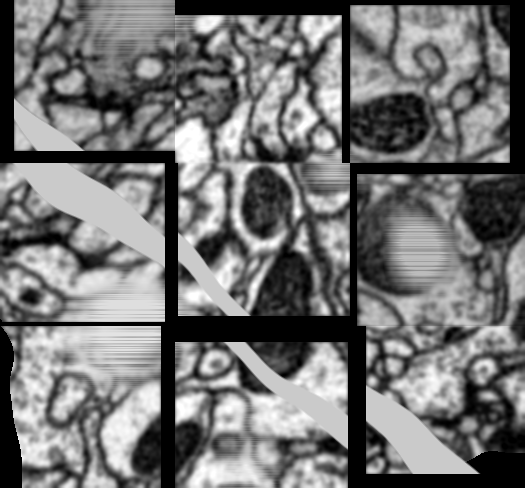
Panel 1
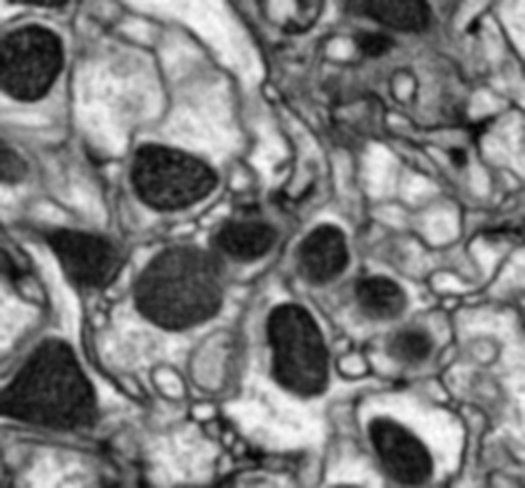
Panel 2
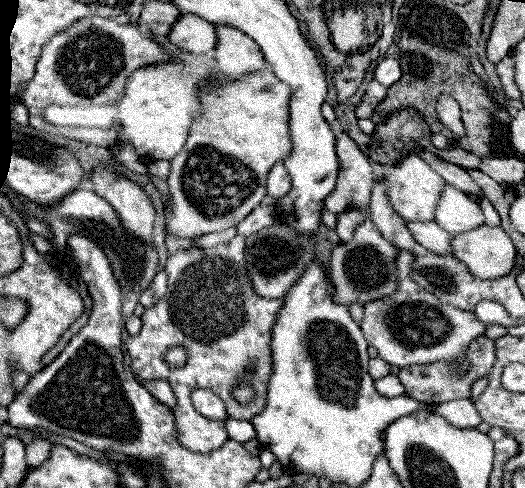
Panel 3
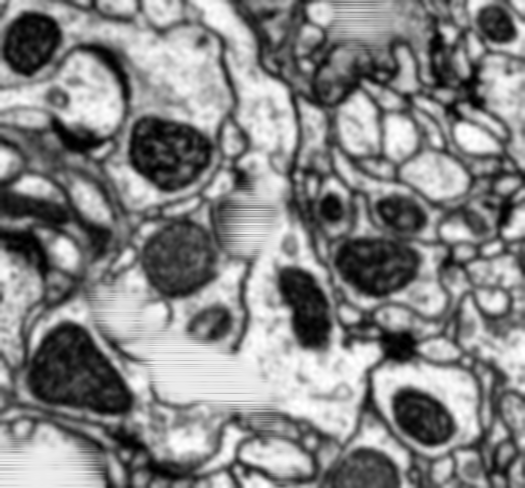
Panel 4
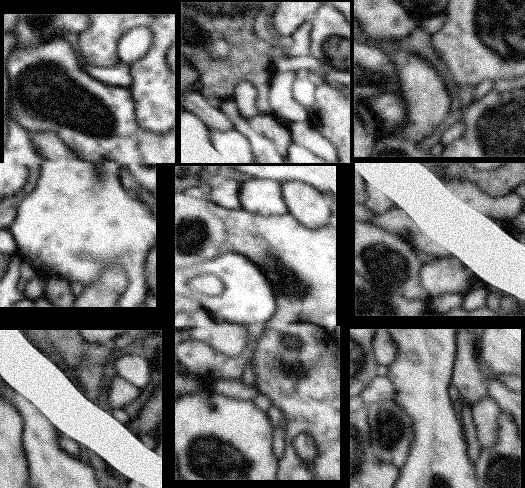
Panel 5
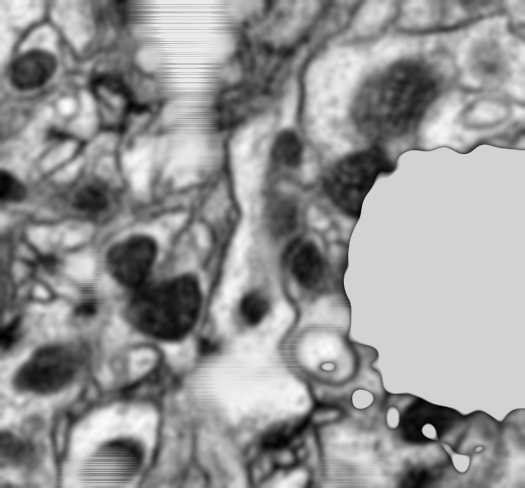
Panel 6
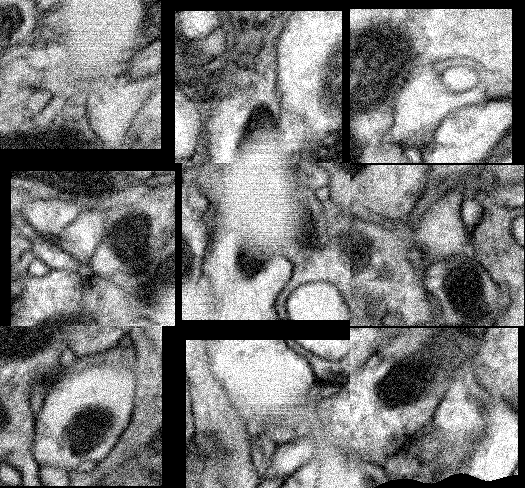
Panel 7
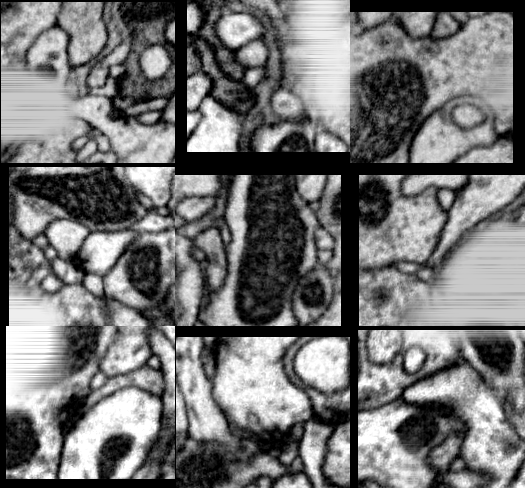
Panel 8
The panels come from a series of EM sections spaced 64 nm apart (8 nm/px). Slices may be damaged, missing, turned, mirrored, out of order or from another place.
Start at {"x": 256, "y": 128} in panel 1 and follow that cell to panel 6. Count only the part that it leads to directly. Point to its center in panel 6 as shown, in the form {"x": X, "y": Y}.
{"x": 217, "y": 207}

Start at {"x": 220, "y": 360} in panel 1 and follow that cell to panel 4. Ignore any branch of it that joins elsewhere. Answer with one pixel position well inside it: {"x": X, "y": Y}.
{"x": 370, "y": 331}

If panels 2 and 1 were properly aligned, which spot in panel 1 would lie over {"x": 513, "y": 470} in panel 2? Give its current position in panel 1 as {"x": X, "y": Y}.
{"x": 58, "y": 477}

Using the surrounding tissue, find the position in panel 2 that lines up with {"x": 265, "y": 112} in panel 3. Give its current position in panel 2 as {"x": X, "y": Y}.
{"x": 207, "y": 101}

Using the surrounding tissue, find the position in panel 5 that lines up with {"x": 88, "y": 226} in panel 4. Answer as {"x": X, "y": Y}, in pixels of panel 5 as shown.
{"x": 423, "y": 95}

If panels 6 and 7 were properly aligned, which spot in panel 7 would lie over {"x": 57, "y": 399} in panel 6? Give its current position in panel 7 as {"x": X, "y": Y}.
{"x": 32, "y": 363}

